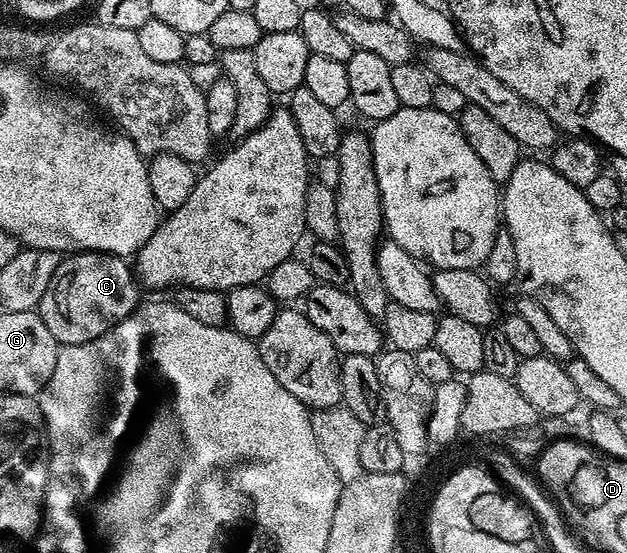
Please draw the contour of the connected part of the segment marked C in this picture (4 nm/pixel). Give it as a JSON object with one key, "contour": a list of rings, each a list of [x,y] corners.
{"contour":[[[78,251],[69,254],[67,257],[61,258],[58,269],[54,269],[54,277],[50,277],[50,285],[46,289],[46,293],[42,293],[42,301],[38,308],[38,314],[42,317],[42,322],[45,323],[46,329],[50,329],[50,337],[56,339],[57,344],[60,345],[82,345],[86,341],[94,341],[98,337],[102,337],[107,331],[113,331],[113,329],[120,324],[124,319],[130,317],[130,313],[135,311],[142,302],[142,288],[136,278],[136,272],[133,264],[129,262],[125,256],[122,255],[107,255],[101,251]]]}

